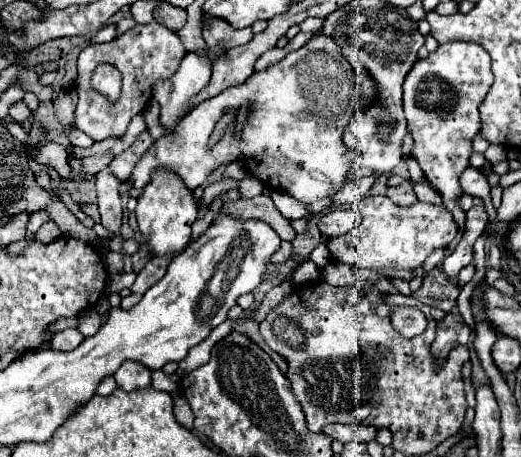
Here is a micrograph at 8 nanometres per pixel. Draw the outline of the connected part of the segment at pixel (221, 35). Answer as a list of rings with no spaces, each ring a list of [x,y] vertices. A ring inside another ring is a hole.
[[[210,21],[210,29],[206,29],[206,33],[202,35],[210,49],[220,47],[226,51],[232,47],[246,45],[254,33],[252,29],[230,29],[230,25],[226,25],[224,21]]]

